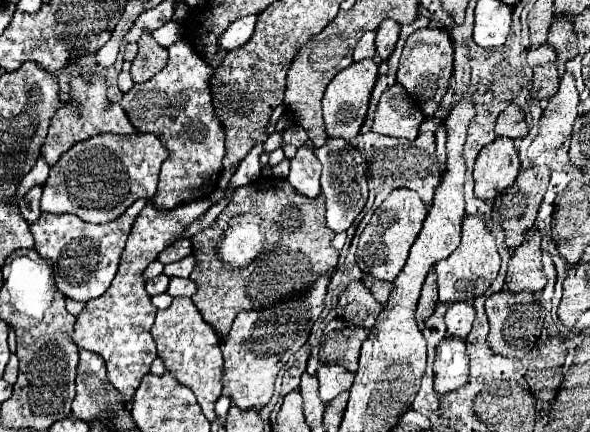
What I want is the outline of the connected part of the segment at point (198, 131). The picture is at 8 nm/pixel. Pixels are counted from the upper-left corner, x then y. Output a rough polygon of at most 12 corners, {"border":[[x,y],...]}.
{"border":[[184,40],[120,102],[170,152],[160,210],[218,188],[226,140],[214,68]]}

